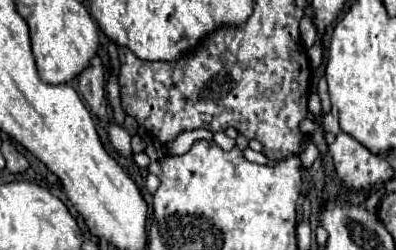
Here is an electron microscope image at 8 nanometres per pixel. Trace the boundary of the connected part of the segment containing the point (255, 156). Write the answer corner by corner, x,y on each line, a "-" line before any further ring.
246,148
245,150
243,150
243,156
246,160
258,163
260,165
272,166
276,163
276,161
267,158
262,152
255,152
250,148

